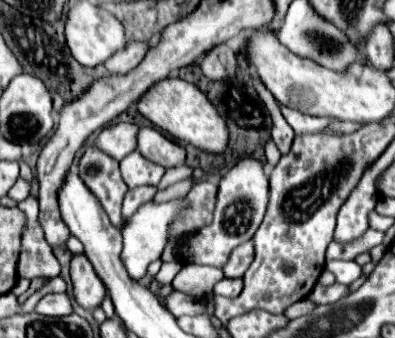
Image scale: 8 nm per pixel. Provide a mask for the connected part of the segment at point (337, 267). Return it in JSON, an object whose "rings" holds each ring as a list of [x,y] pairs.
{"rings":[[[328,260],[326,270],[330,270],[336,276],[336,282],[346,286],[358,280],[362,274],[362,268],[354,260]]]}

